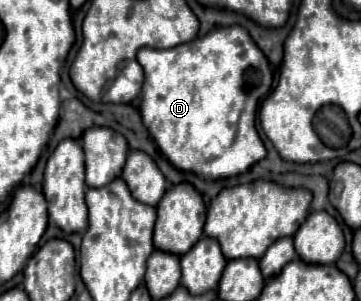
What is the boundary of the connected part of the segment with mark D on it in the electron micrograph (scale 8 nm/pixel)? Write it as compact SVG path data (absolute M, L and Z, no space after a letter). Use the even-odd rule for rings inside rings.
M218 27L172 49L144 47L138 53L136 59L146 73L140 95L142 123L176 169L226 179L266 157L256 131L260 91L244 87L244 69L260 67L264 55L244 27Z

